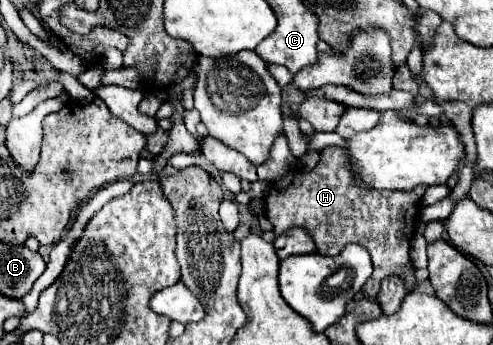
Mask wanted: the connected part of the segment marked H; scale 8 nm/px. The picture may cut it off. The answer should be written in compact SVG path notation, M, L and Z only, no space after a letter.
M326 147L320 153L320 161L312 171L292 169L278 183L272 185L264 203L266 217L274 225L274 233L280 235L292 227L304 227L316 247L318 253L340 253L344 245L358 243L368 249L374 275L362 287L364 297L376 297L380 291L380 281L386 275L400 275L408 291L414 291L414 267L408 255L410 239L414 235L414 215L418 215L418 203L424 195L426 187L414 187L412 191L376 191L360 185L352 175L352 165L344 149Z

